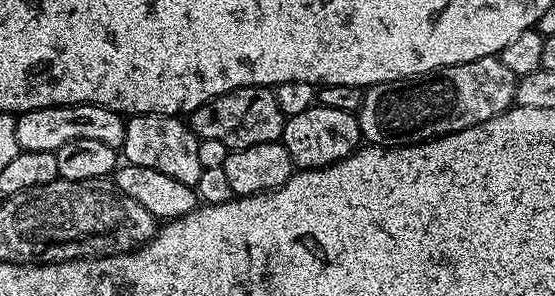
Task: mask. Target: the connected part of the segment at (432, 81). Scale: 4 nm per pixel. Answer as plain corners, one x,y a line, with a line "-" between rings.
500,55
475,58
475,62
436,68
433,72
412,80
392,80
382,84
370,84
364,89
365,97
361,103
361,111
356,113
356,118
361,127
362,137
370,145
378,148
403,148
407,144
420,144
452,132
467,130
514,107
518,79
514,72
507,70
507,66
503,66

